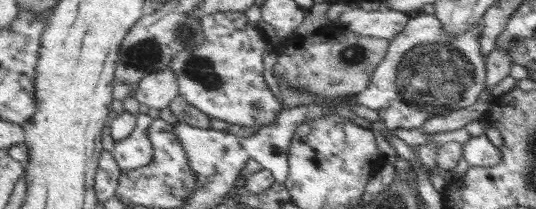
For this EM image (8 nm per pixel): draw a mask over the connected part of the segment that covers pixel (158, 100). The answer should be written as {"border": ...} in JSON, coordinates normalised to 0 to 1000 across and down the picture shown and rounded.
{"border":[[[323,311],[289,330],[289,349],[274,359],[256,416],[259,426],[256,426],[252,474],[263,502],[300,531],[308,512],[319,512],[319,493],[338,455],[334,340],[326,340]]]}

